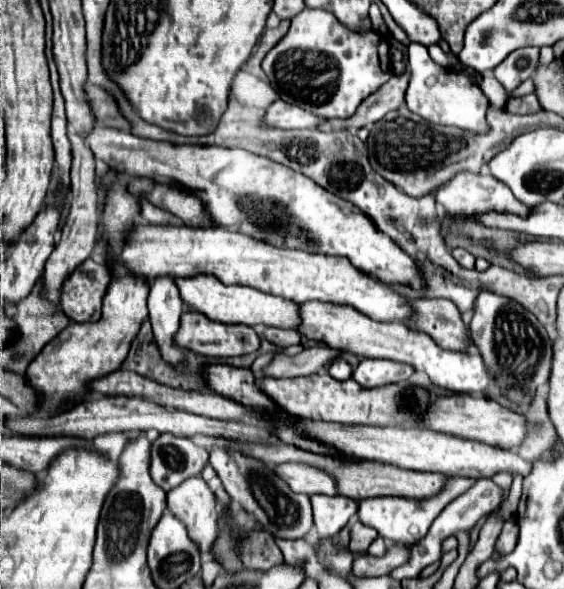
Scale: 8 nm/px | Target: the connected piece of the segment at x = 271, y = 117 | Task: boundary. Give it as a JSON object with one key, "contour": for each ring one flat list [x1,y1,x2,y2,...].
{"contour":[[282,99,274,101,264,117,264,125,274,125,280,129,316,129,316,125,320,125,324,119,320,119,318,115,298,107,298,105,290,105]]}

